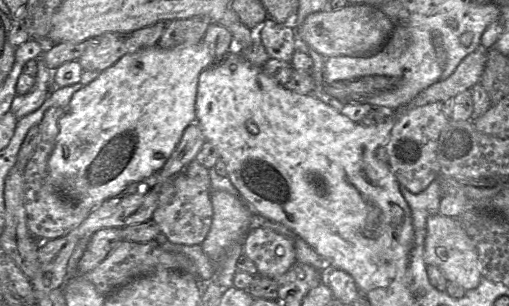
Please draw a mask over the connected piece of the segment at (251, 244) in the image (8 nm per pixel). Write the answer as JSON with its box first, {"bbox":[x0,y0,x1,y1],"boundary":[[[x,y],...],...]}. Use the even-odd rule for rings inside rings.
{"bbox":[243,224,297,279],"boundary":[[[255,224],[244,239],[243,254],[256,265],[258,274],[271,279],[286,273],[297,261],[292,239]]]}

